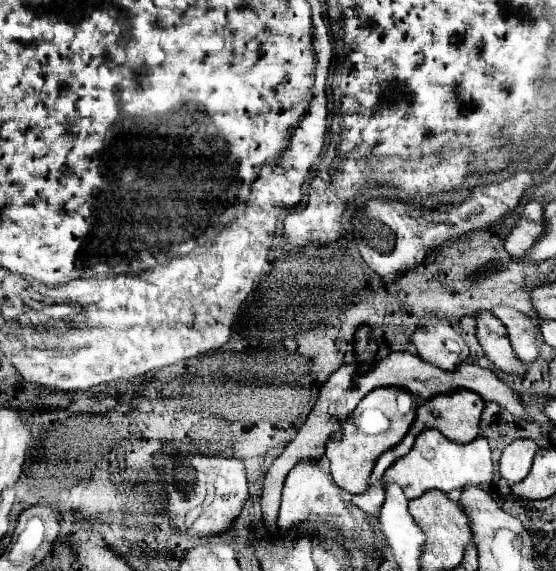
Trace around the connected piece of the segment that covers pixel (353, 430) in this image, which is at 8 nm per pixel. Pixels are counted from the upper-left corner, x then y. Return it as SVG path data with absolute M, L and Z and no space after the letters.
M376 388L372 390L370 394L366 394L362 398L362 402L354 408L354 412L346 418L346 420L340 420L340 436L336 440L336 436L332 436L326 444L326 458L330 460L330 474L334 478L334 482L350 492L350 494L364 494L368 490L368 480L370 480L370 474L372 474L372 468L374 468L374 462L376 458L386 452L388 448L396 446L402 436L408 432L412 420L414 420L414 414L400 414L398 408L396 408L396 392L400 388Z

